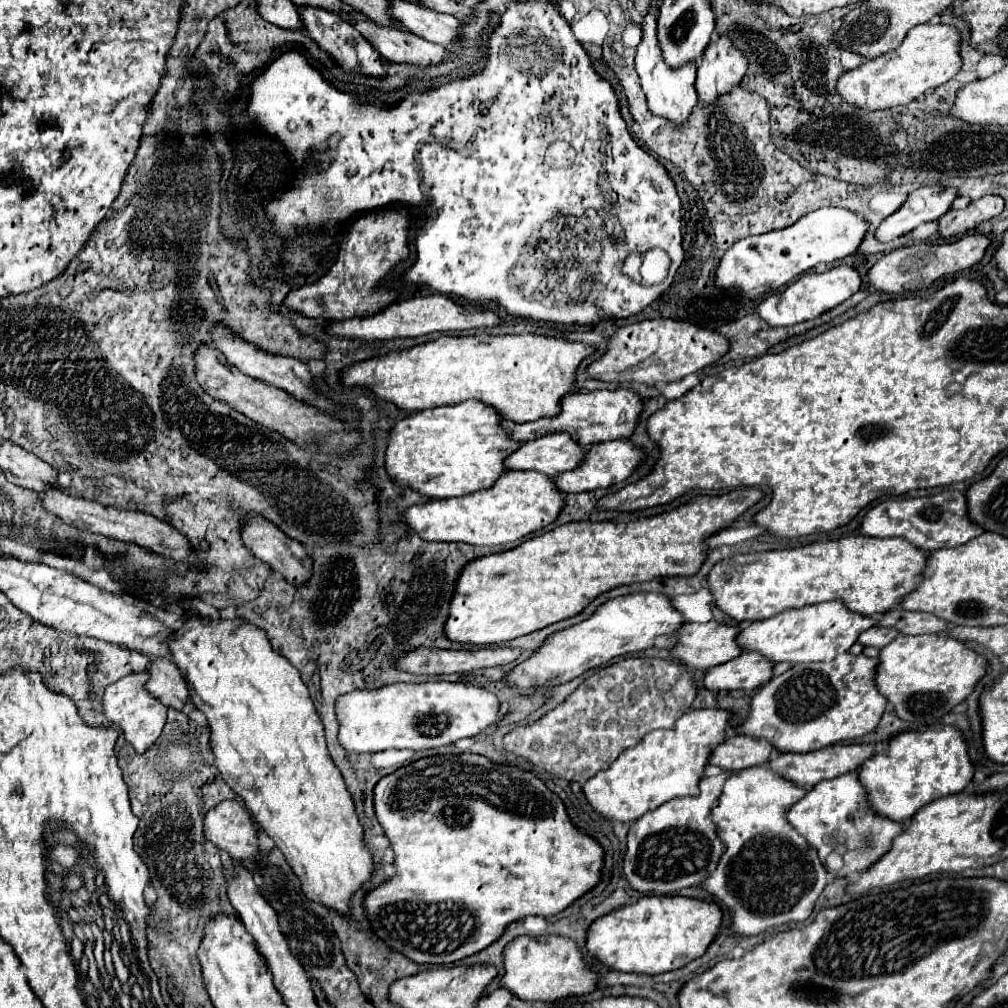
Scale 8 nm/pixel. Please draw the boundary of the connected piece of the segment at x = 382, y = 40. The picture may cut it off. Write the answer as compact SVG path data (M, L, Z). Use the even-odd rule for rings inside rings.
M354 11L354 17L344 17L344 21L350 21L350 25L358 29L374 45L374 49L380 51L384 59L428 65L428 63L438 63L446 57L442 45L430 43L404 29L382 27L376 21L370 21L366 13Z

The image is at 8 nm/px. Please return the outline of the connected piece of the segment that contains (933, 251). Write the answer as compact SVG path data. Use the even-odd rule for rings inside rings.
M974 233L974 235L962 237L954 243L944 243L944 245L918 243L918 245L902 247L902 249L882 255L868 271L868 279L870 279L870 285L882 293L904 293L904 291L924 289L944 275L958 273L962 269L976 265L982 259L988 245L990 245L990 241L984 235Z

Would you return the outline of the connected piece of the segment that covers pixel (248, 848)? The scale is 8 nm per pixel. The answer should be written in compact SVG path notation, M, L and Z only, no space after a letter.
M234 799L220 801L214 809L206 811L204 835L218 849L228 851L232 859L258 855L258 839L250 813Z

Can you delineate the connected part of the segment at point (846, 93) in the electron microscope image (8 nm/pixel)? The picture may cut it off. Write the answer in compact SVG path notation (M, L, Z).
M918 25L908 31L902 45L884 53L876 59L862 63L860 67L846 71L838 79L838 93L840 97L858 107L858 109L890 109L896 105L906 105L914 101L918 95L934 89L948 79L952 79L960 69L960 55L958 55L958 31L950 25Z

